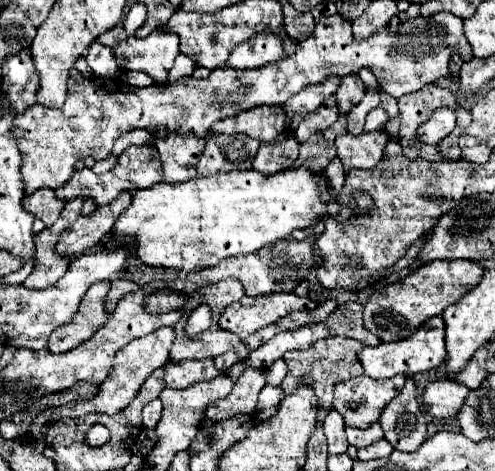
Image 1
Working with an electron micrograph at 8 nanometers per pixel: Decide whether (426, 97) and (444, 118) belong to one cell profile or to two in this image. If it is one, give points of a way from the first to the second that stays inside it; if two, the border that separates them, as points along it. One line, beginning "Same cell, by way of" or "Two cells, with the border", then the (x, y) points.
Two cells, with the border (421, 142), (417, 136), (419, 126), (424, 124), (430, 118), (430, 115), (439, 108), (450, 108), (456, 112), (456, 127)

